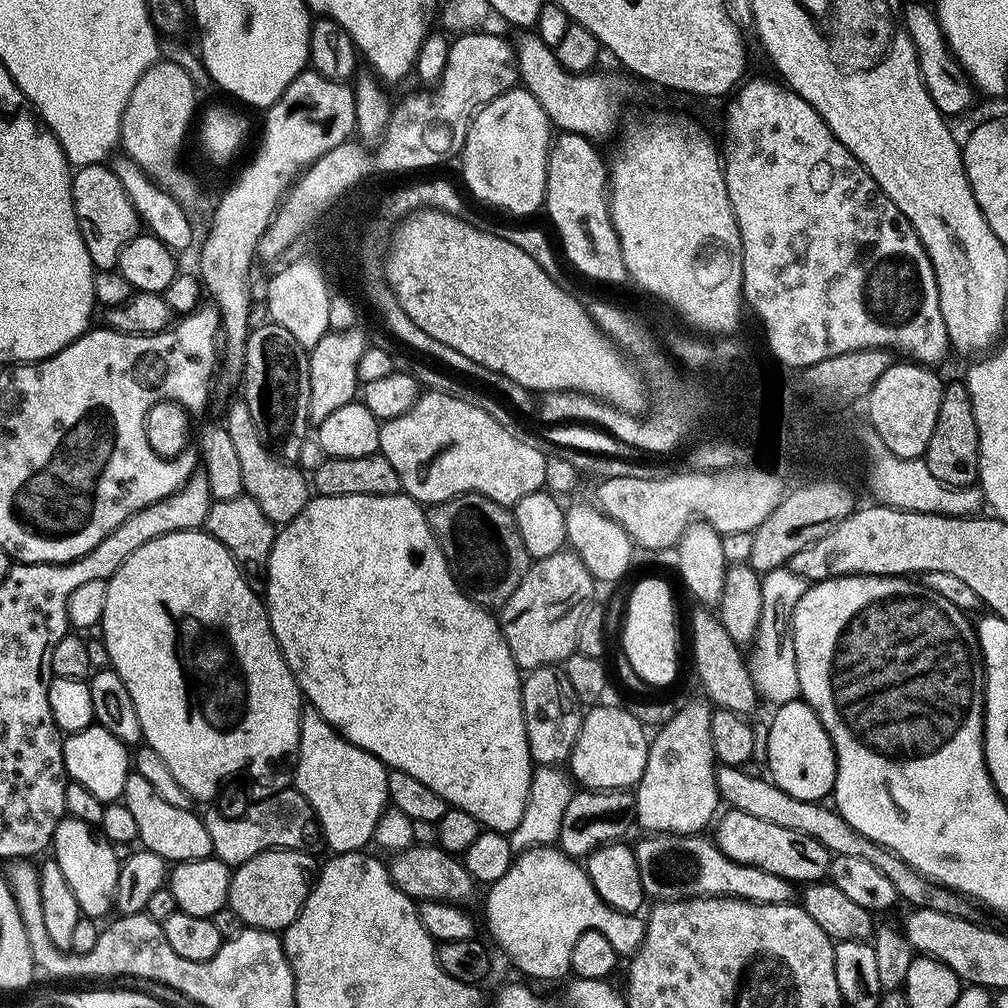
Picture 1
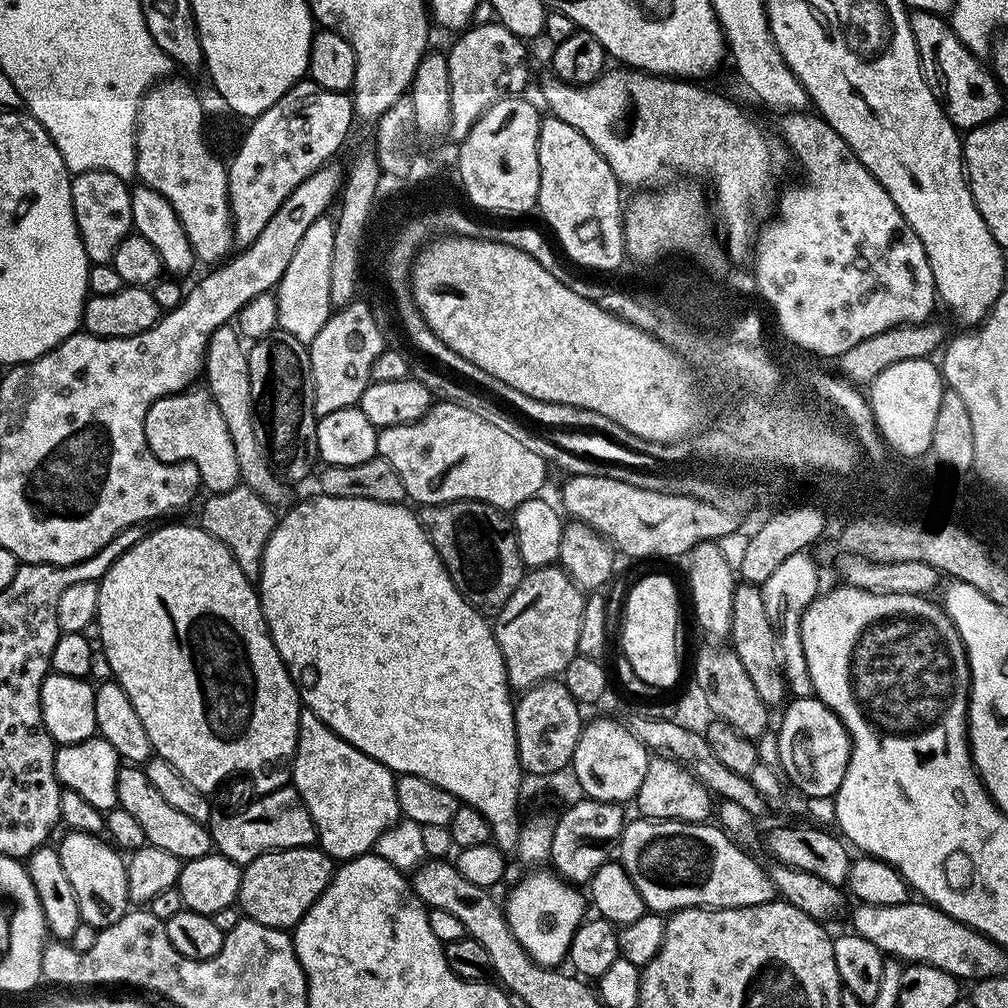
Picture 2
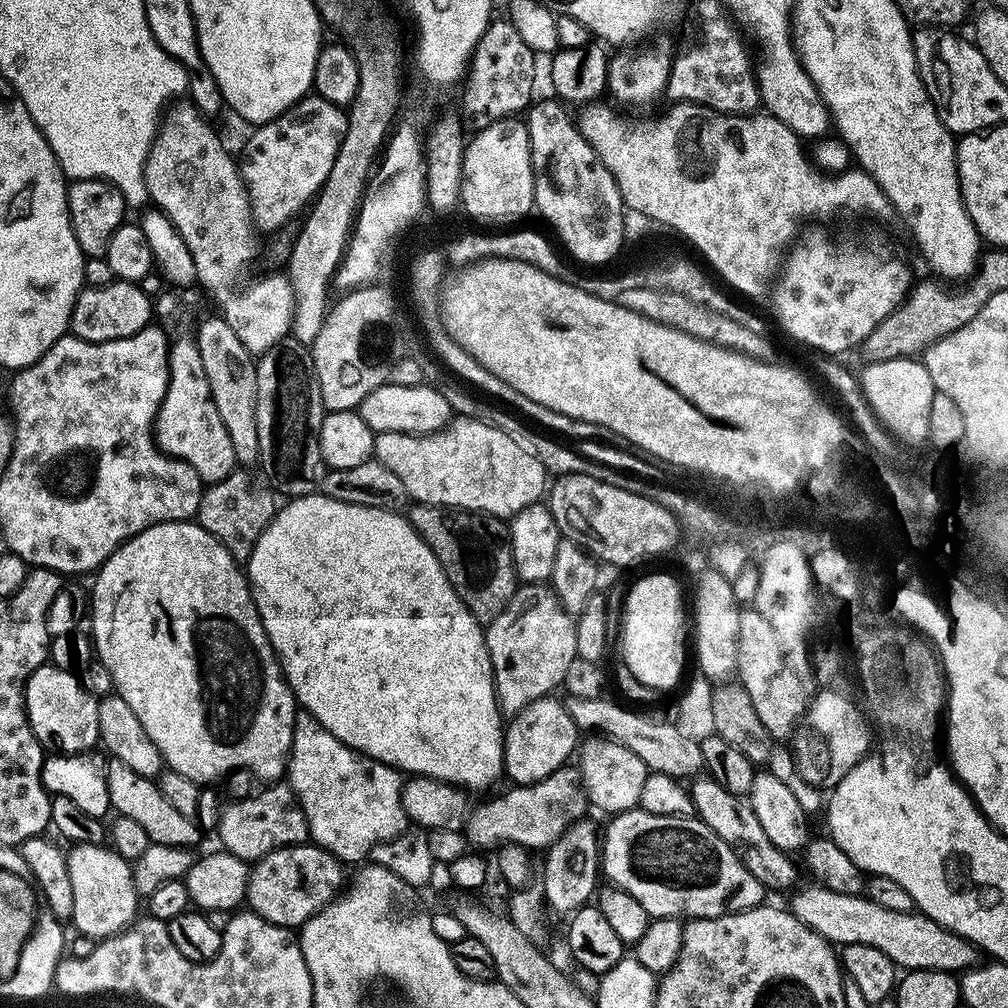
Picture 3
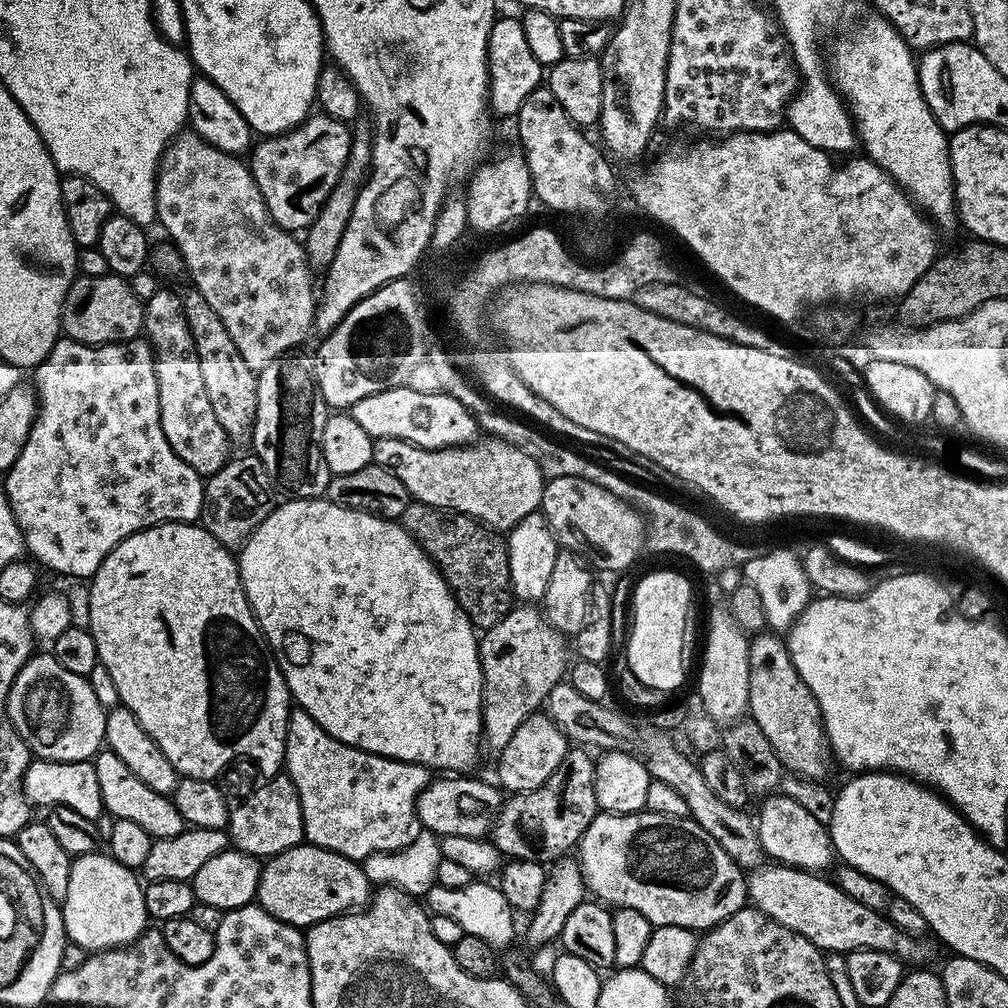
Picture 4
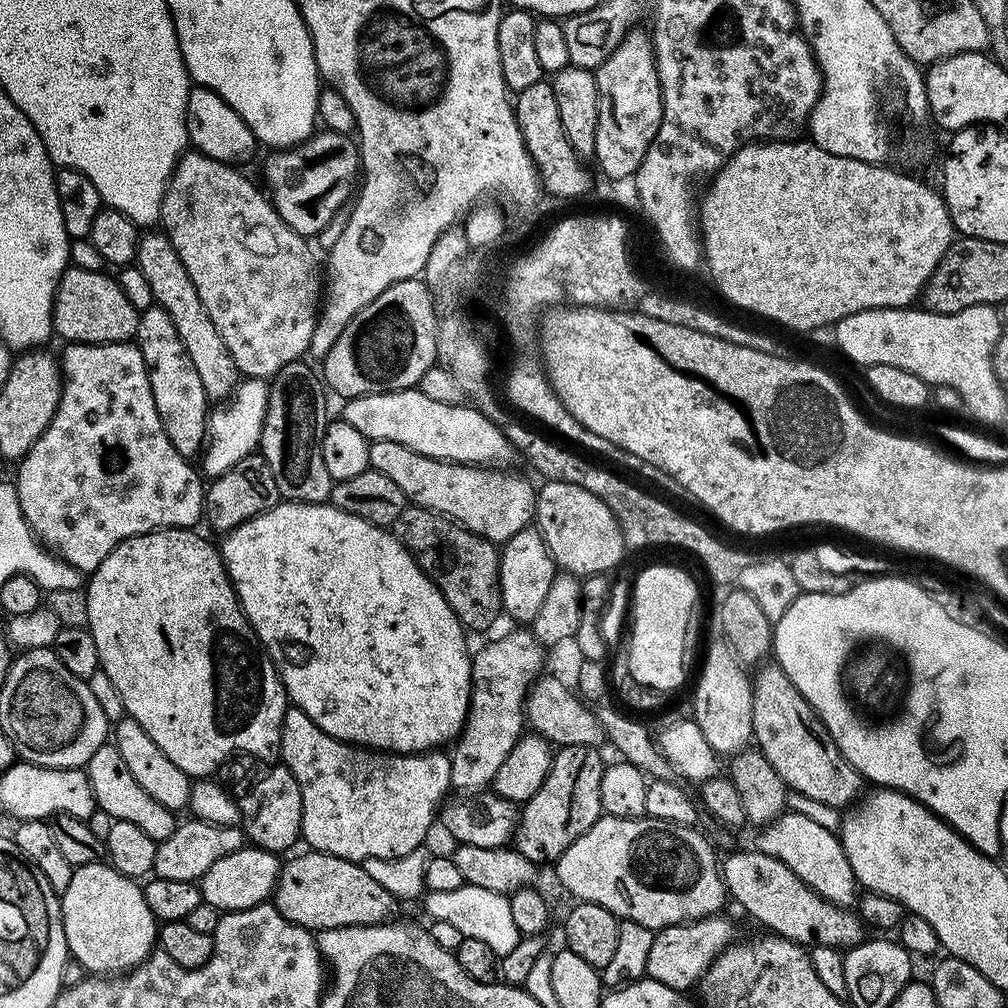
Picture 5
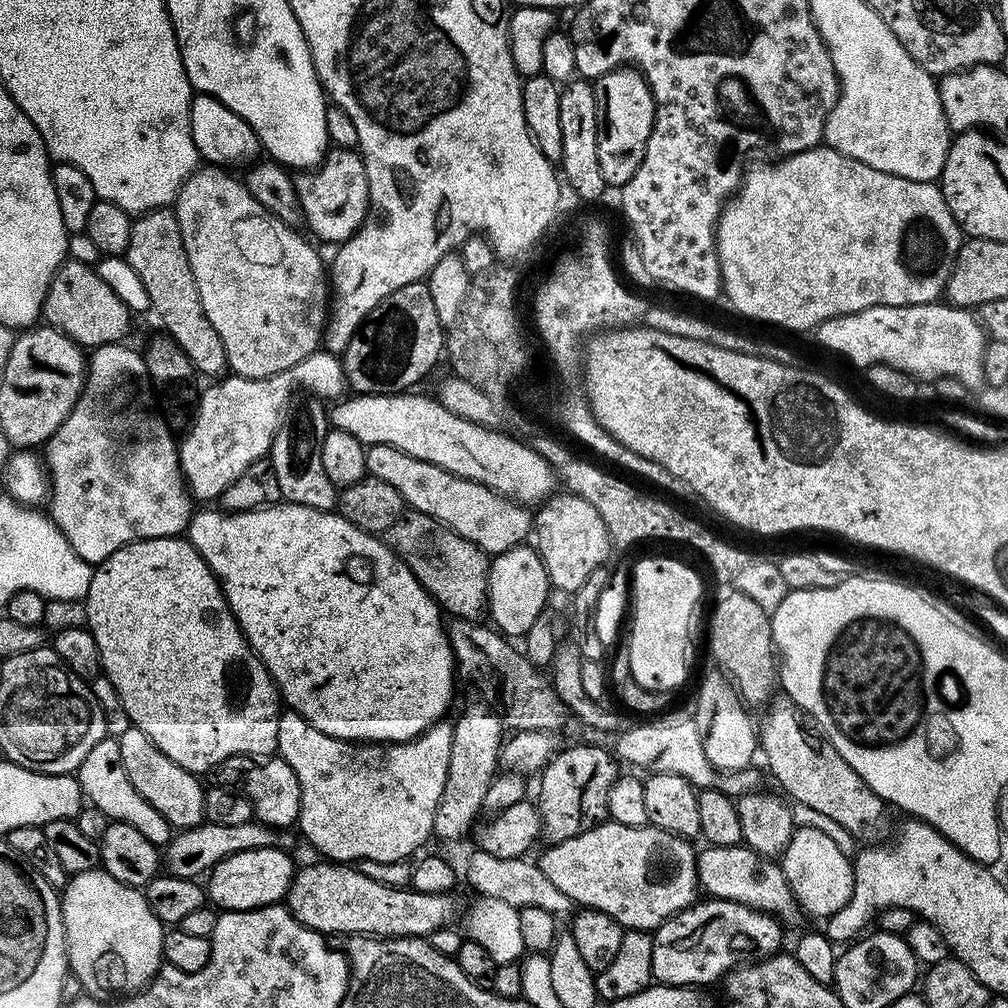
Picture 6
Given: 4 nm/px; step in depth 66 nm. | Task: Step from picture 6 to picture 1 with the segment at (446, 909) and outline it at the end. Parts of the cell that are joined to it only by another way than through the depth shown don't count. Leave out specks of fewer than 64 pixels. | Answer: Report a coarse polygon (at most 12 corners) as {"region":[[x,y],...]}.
{"region":[[278,848],[235,865],[227,907],[277,934],[298,918],[318,860]]}

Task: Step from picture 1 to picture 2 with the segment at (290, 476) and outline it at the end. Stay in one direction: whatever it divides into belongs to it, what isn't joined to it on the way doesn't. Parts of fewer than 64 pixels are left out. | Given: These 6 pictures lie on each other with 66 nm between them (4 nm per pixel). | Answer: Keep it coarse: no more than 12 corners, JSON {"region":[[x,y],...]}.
{"region":[[231,323],[208,336],[203,375],[240,479],[270,505],[289,485],[252,413],[248,348]]}

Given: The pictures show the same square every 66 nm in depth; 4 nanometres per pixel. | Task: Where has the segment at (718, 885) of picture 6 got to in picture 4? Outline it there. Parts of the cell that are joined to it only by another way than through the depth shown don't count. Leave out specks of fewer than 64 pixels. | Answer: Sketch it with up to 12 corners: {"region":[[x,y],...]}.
{"region":[[768,862],[748,899],[825,954],[869,948],[908,966],[935,958],[815,871]]}

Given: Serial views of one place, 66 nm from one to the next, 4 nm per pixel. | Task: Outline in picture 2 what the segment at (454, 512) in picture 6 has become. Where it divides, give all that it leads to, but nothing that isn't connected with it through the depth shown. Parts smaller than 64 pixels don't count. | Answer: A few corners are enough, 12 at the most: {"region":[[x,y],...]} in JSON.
{"region":[[465,407],[379,429],[420,506],[515,510],[546,463]]}

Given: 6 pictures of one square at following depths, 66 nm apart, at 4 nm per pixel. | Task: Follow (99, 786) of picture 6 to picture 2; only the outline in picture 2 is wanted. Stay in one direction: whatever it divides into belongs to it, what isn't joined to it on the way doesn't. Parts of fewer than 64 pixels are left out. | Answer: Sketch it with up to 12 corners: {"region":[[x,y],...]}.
{"region":[[143,767],[118,774],[118,805],[149,845],[181,862],[213,851],[212,834],[170,806]]}

